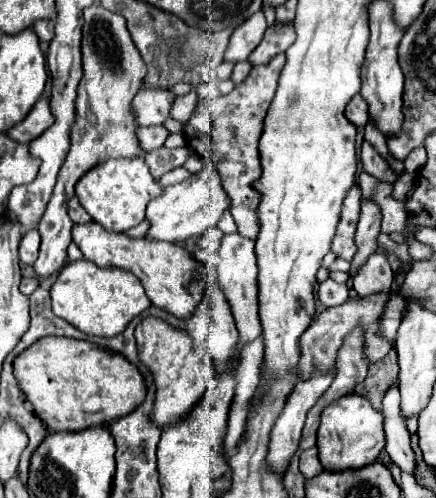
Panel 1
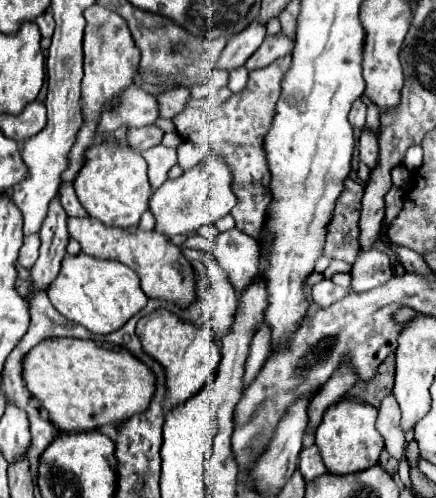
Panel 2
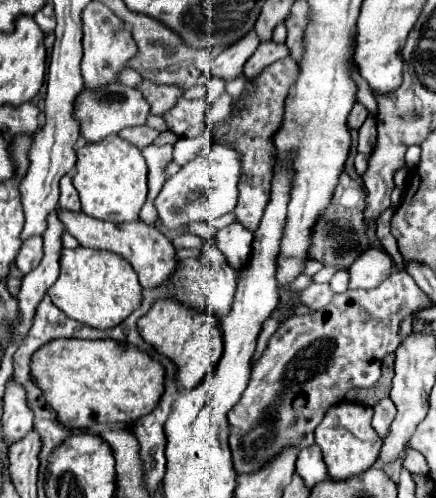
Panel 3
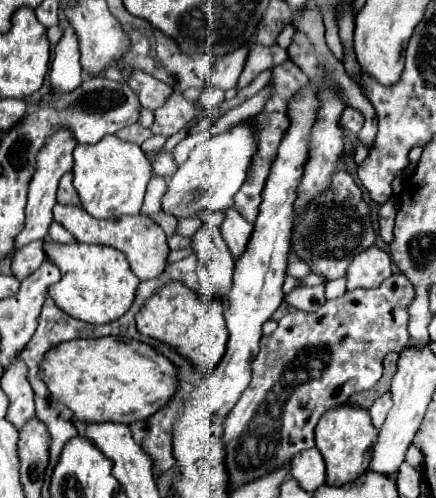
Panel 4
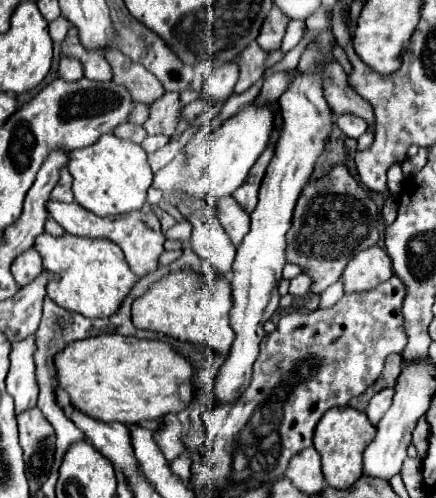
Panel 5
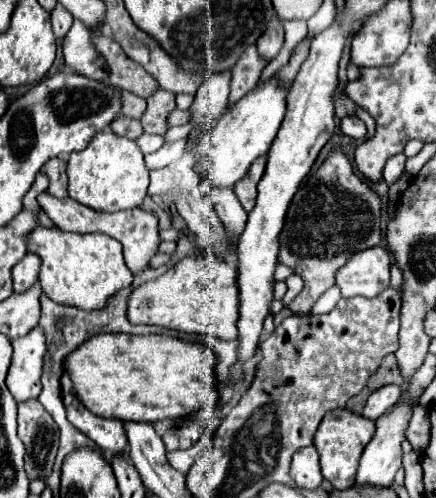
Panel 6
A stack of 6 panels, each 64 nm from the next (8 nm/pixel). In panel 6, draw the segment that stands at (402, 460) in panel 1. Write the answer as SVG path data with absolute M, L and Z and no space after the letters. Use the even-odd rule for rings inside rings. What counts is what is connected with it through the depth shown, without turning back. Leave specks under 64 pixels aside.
M384 386L384 388L376 390L376 392L368 398L368 402L366 402L362 414L364 414L366 418L370 418L370 420L378 420L390 406L396 404L398 398L400 398L400 386Z

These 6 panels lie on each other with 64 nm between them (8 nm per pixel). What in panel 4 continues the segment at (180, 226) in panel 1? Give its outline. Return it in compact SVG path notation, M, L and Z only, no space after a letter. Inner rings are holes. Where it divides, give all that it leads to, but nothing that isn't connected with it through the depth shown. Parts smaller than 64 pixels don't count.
M246 122L236 124L224 134L218 134L200 146L194 148L190 158L178 168L178 172L168 182L168 190L162 196L162 212L180 218L194 218L200 212L224 212L232 208L234 194L240 190L246 180L246 170L250 166L250 158L256 152L256 144L252 142L250 128Z

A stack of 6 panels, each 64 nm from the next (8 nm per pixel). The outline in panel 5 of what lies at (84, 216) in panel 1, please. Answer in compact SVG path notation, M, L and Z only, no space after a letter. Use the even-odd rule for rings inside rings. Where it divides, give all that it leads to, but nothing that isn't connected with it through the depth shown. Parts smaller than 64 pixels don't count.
M64 168L64 172L60 172L60 180L58 180L56 188L52 190L52 200L58 200L58 202L74 202L74 194L72 194L70 184L72 184L72 176Z

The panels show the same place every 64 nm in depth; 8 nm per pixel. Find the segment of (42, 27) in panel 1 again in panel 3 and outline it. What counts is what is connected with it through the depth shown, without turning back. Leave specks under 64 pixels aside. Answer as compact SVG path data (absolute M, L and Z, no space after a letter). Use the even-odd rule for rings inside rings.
M48 2L40 12L36 12L36 14L34 14L34 20L36 20L36 24L42 28L44 34L54 32L54 28L56 28L56 18L54 18L54 8L52 8L52 4Z

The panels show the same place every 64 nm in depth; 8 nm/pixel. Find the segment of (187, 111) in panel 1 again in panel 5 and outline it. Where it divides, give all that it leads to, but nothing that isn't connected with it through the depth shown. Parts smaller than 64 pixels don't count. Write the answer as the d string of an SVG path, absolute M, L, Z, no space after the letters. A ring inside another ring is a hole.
M116 46L106 52L106 60L114 70L114 82L126 86L136 102L152 106L166 92L154 74L150 74L144 66L130 62Z

